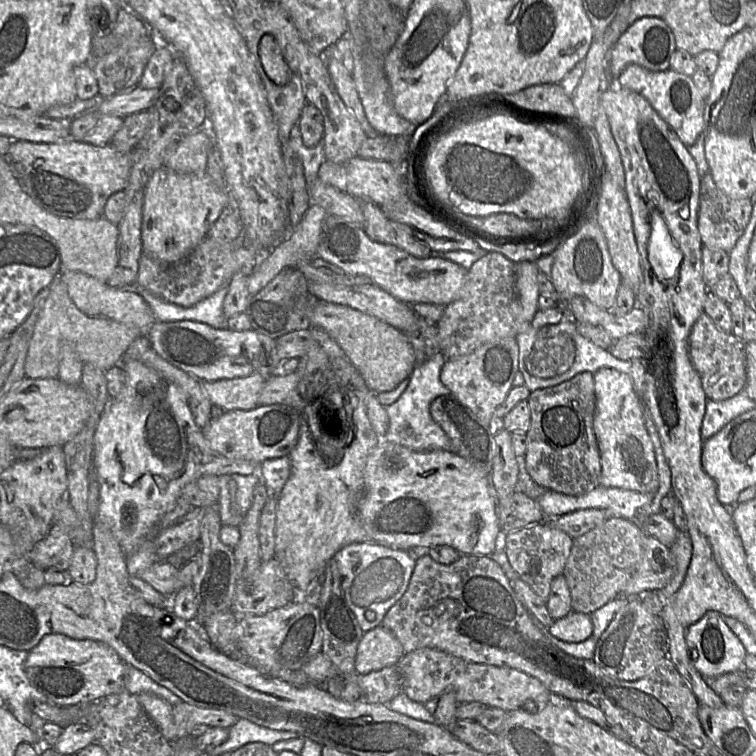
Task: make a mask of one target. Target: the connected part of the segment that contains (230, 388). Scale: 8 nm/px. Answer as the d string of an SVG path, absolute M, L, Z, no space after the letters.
M254 374L246 377L201 382L212 405L225 411L252 410L259 406L260 392L270 375Z

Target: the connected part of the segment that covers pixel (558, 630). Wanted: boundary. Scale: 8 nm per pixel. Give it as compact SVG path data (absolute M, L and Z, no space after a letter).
M572 611L565 617L554 620L548 630L561 641L579 643L592 635L593 622L590 614Z

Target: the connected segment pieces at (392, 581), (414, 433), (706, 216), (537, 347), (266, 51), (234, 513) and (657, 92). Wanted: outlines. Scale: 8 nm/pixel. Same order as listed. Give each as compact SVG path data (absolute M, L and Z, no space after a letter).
M359 542L343 547L332 557L339 569L346 605L363 633L380 625L387 611L403 596L416 560L427 554L427 549L397 550L376 543Z
M439 352L427 361L416 365L409 378L409 383L400 397L391 405L384 406L388 415L389 427L383 441L399 444L416 452L428 450L451 450L451 444L443 430L433 421L429 407L438 396L450 394L440 381L440 371L446 358Z
M708 172L701 176L697 227L702 246L730 252L743 234L752 214L749 198L734 199L718 188Z
M566 334L541 338L534 342L525 357L527 372L535 377L548 379L565 373L574 363L575 345Z
M266 34L262 37L259 54L268 77L277 85L286 85L290 80L292 71L282 54L278 41L273 35Z
M259 474L218 477L220 489L218 511L222 526L238 527L252 504L254 488L260 481L262 480Z
M629 64L619 75L615 85L642 95L686 147L693 145L703 132L706 98L699 93L691 76L671 69L651 71L637 64Z

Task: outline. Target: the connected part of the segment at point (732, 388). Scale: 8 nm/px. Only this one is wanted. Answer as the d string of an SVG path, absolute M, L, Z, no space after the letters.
M702 312L692 326L688 338L688 352L708 399L721 401L733 397L746 383L745 343L732 333L717 328Z

